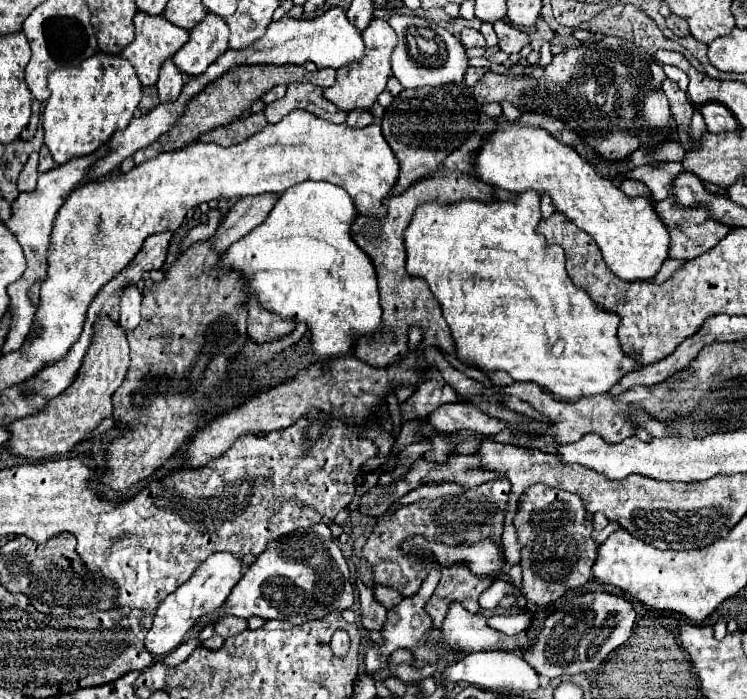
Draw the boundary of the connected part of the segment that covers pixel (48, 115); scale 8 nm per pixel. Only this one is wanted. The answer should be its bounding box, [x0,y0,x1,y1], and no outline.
[42,52,142,164]

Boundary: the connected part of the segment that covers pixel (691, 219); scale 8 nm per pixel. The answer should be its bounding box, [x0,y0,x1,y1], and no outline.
[654,198,728,260]

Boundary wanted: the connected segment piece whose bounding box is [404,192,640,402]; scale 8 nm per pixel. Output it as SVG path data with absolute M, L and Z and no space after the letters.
M526 192L526 194L520 194L516 202L492 202L492 204L482 204L482 202L474 202L474 200L464 200L464 202L458 202L458 204L450 204L450 206L444 206L444 204L436 204L436 202L426 202L422 206L418 206L414 218L410 222L410 226L404 233L404 243L406 246L406 270L408 274L414 274L414 276L422 276L436 302L440 304L440 308L444 310L442 316L444 320L448 322L450 326L450 332L452 332L452 338L454 338L454 346L456 346L456 356L466 362L468 366L474 366L476 370L480 370L484 376L492 376L494 372L508 372L516 382L536 382L540 384L542 388L546 388L548 392L552 394L558 394L562 396L562 400L580 400L582 396L592 396L592 394L604 394L608 392L626 372L630 370L638 370L640 366L622 352L620 348L620 342L618 342L618 316L614 312L606 312L602 308L598 308L592 298L582 292L580 288L576 288L570 280L570 276L566 274L566 268L564 268L564 250L560 246L548 246L544 236L534 232L540 224L540 196L534 194L534 192Z

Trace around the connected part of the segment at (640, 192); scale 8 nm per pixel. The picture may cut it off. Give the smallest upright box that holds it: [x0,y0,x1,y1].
[620,180,652,198]

